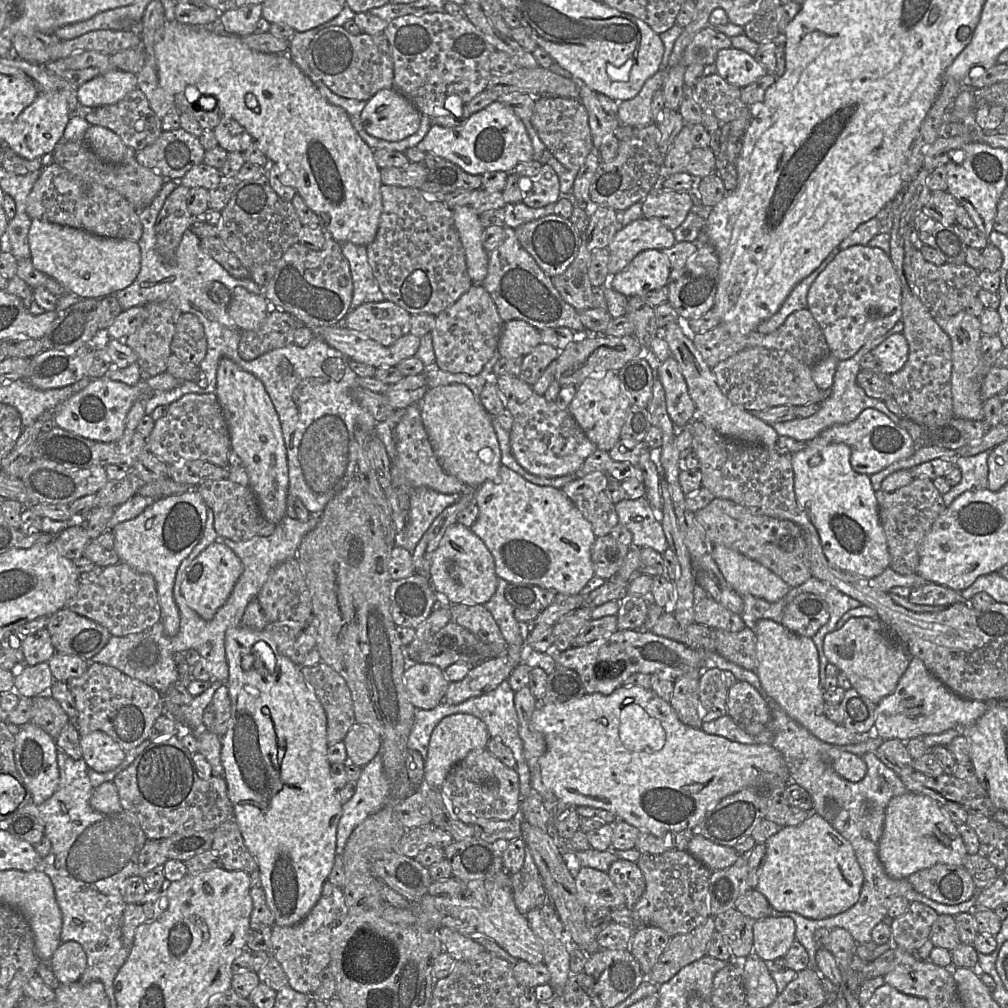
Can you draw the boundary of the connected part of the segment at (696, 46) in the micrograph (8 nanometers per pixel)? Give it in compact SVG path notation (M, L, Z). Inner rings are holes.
M707 26L699 31L685 49L681 63L709 65L715 63L721 49L732 47L730 37Z

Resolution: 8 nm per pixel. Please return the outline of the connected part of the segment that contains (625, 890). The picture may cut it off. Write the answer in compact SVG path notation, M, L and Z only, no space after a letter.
M619 858L610 865L607 874L624 895L625 906L632 911L645 891L645 879L638 865Z

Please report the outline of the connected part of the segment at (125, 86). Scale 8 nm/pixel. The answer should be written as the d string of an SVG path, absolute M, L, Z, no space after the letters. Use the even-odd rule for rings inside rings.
M114 68L78 87L77 98L82 106L95 109L117 103L137 85L135 74Z

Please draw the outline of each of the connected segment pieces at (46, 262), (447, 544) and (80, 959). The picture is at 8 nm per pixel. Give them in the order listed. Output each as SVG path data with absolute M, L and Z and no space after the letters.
M32 219L29 247L34 267L82 298L103 298L131 285L141 269L138 242L101 237L81 229Z
M456 523L446 530L433 554L430 582L436 593L447 601L447 605L484 605L491 599L497 589L498 577L495 572L494 558L482 540L470 528Z
M66 941L60 943L50 962L53 974L60 984L71 984L82 977L87 966L87 957L78 942Z

